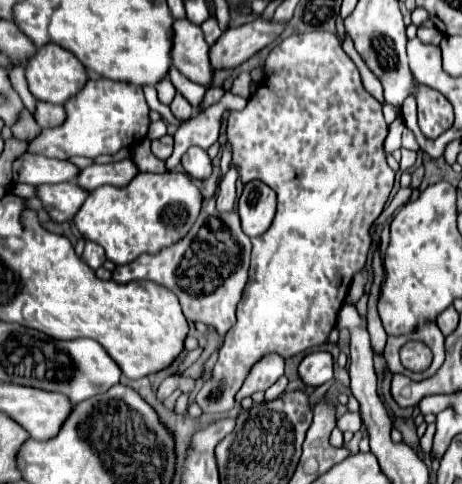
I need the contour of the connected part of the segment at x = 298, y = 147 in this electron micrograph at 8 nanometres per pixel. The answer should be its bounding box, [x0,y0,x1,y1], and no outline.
[196,31,394,413]

